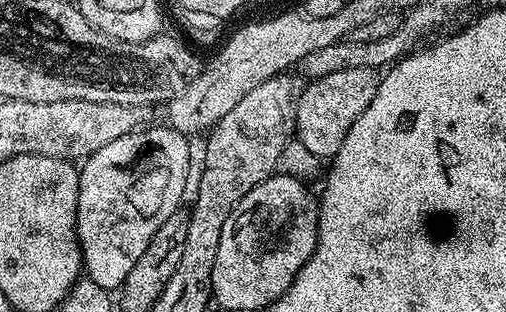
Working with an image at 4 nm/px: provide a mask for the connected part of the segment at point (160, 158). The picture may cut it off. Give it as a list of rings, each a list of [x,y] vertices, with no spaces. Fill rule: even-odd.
[[[166,125],[145,127],[130,131],[125,137],[117,137],[117,141],[109,141],[109,145],[101,145],[101,149],[97,149],[97,153],[88,155],[86,159],[82,160],[79,167],[77,237],[79,238],[79,248],[83,254],[83,271],[90,282],[101,285],[109,293],[122,288],[125,277],[129,277],[129,272],[133,269],[133,265],[137,265],[141,253],[145,253],[149,241],[153,241],[153,233],[157,233],[157,229],[161,229],[161,225],[165,225],[165,221],[169,221],[173,212],[180,210],[181,204],[179,202],[183,199],[183,190],[187,187],[187,174],[191,171],[191,147],[187,144],[190,143],[188,136],[182,135],[179,131],[175,131],[172,127]]]

